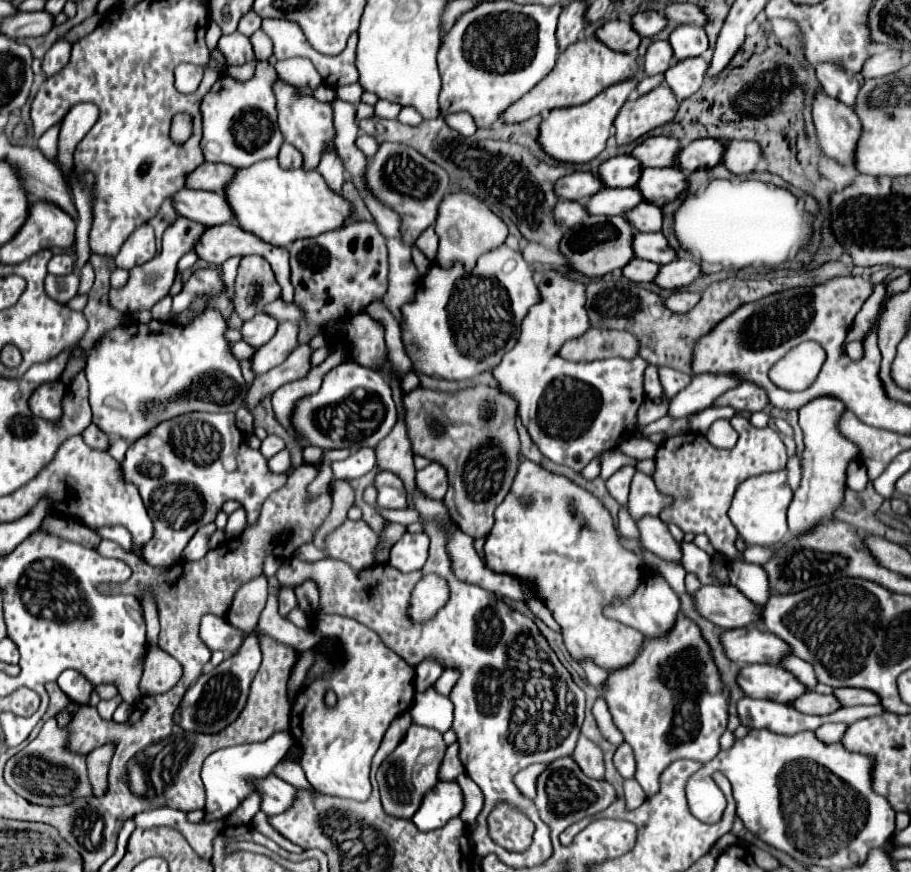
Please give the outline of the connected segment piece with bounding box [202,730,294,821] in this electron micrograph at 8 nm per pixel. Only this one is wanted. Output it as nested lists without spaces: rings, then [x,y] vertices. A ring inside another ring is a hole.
[[[290,730],[278,731],[270,739],[262,743],[248,743],[238,747],[226,747],[214,751],[202,767],[202,781],[206,787],[206,805],[204,805],[204,821],[220,819],[222,815],[232,813],[244,797],[252,793],[252,779],[262,779],[272,773],[274,765],[284,757],[294,744]]]

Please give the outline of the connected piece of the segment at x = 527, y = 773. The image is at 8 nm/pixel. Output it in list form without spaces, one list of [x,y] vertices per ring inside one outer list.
[[[530,765],[530,767],[526,767],[524,771],[520,771],[520,773],[514,777],[516,787],[518,787],[518,791],[520,791],[524,797],[534,799],[534,795],[536,795],[536,777],[538,777],[544,769],[546,769],[546,765]]]

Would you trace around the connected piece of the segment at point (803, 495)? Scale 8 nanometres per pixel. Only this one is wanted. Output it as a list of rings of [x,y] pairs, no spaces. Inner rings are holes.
[[[818,397],[806,403],[798,411],[806,449],[802,453],[802,483],[798,491],[794,491],[794,499],[788,509],[788,525],[790,525],[792,537],[812,529],[824,519],[832,519],[834,509],[842,503],[848,461],[858,457],[856,445],[848,443],[836,429],[836,421],[842,411],[844,411],[844,405],[838,399],[828,399],[828,397]]]

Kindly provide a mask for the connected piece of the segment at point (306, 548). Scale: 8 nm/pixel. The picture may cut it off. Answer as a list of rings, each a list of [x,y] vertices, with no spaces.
[[[304,543],[304,545],[300,545],[300,547],[296,549],[294,557],[304,559],[304,561],[308,561],[308,563],[316,563],[316,561],[320,561],[320,559],[326,559],[328,555],[326,555],[324,551],[320,551],[320,549],[316,549],[312,543]]]

